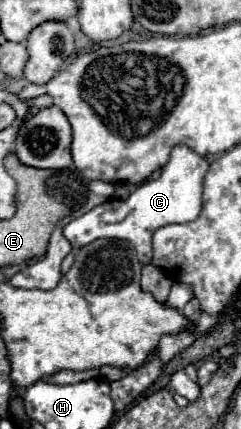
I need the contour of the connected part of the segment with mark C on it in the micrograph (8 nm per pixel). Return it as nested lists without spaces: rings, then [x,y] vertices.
[[[176,146],[170,154],[166,168],[162,168],[158,178],[154,178],[150,182],[142,182],[127,199],[120,199],[126,200],[126,206],[130,210],[122,222],[110,224],[110,222],[98,220],[98,216],[94,214],[94,210],[98,208],[96,206],[76,220],[68,222],[62,228],[62,232],[72,246],[76,246],[76,244],[86,246],[98,238],[128,240],[134,246],[140,264],[148,264],[152,260],[154,230],[158,230],[160,226],[166,226],[166,224],[182,224],[182,222],[192,222],[198,218],[198,214],[202,210],[202,180],[204,180],[206,170],[208,170],[208,162],[200,154],[196,154],[188,146]]]

